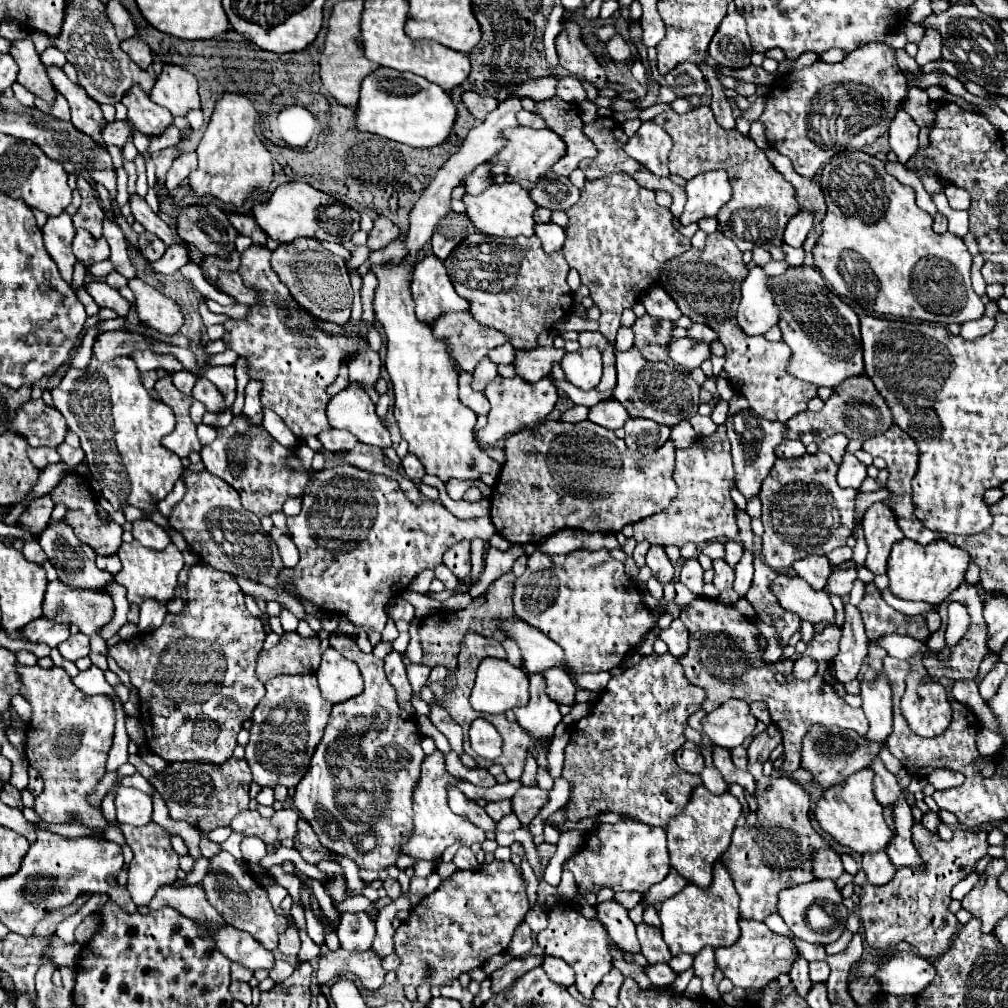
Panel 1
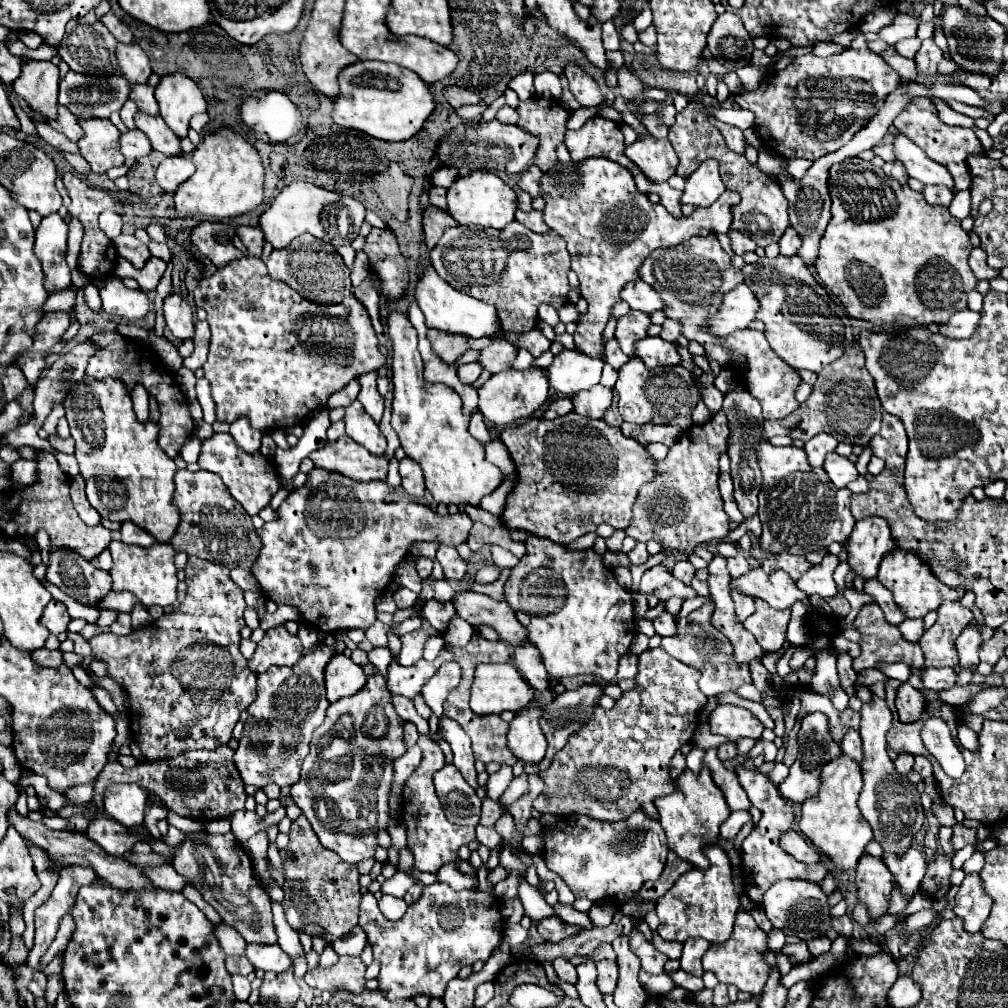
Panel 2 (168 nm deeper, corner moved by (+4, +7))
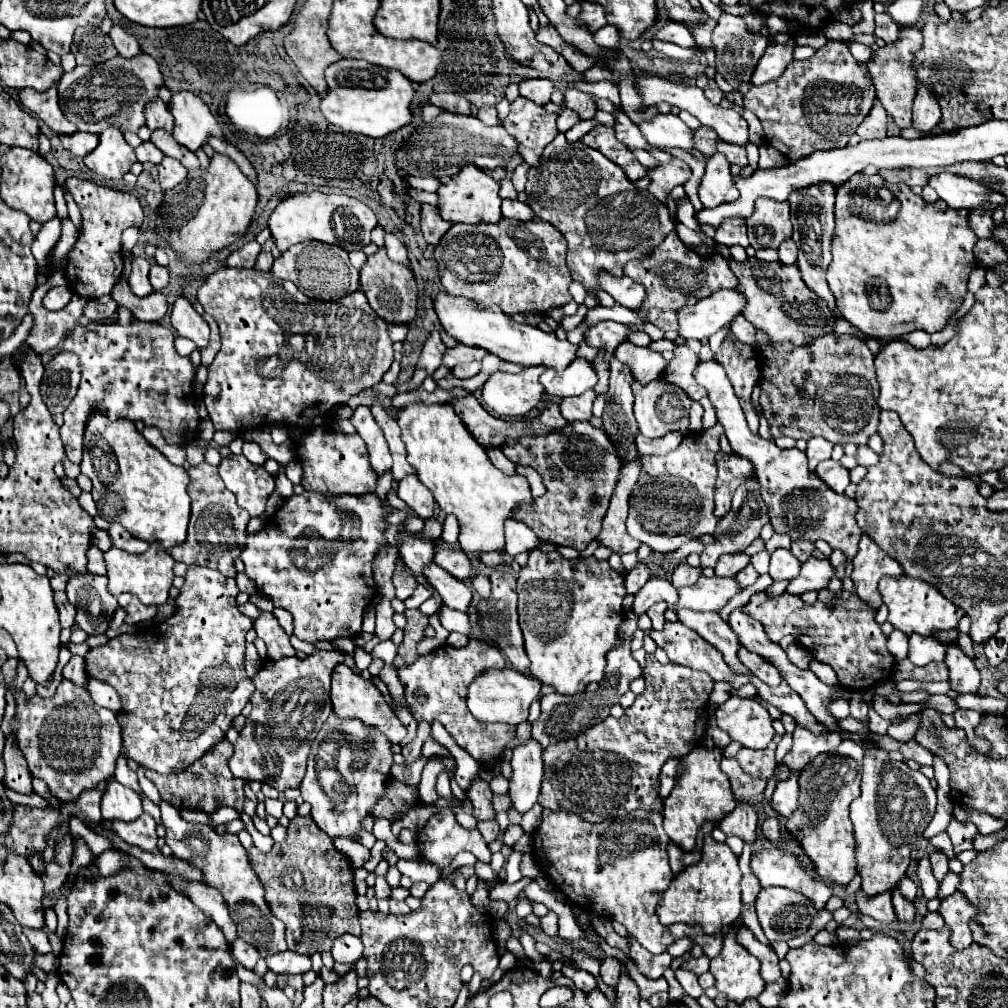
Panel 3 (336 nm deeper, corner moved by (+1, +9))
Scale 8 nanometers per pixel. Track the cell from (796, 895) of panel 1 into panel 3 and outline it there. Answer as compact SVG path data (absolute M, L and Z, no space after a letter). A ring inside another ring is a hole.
M787 888L761 890L757 894L755 908L769 942L805 934L819 914L809 898Z

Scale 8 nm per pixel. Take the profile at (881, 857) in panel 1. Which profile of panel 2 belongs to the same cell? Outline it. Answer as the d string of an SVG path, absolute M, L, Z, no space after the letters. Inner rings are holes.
M862 856L856 866L856 896L868 908L872 918L880 918L888 912L888 900L892 892L892 874L880 858Z

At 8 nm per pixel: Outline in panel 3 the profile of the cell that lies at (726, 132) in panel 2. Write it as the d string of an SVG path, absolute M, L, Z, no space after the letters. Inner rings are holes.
M719 140L717 152L725 154L725 156L727 156L727 160L729 160L731 164L747 166L747 152L745 152L745 148L743 148L743 146L739 146L739 144L729 144L729 142Z

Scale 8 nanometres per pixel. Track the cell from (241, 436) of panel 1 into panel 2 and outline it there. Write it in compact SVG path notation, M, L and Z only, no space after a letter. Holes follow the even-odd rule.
M214 434L210 440L202 442L202 454L198 458L200 468L214 472L222 478L230 494L242 504L242 508L250 514L256 516L264 506L268 506L270 498L280 490L278 486L278 472L276 466L268 460L264 460L260 454L246 454L240 448L236 448L234 440L230 434Z

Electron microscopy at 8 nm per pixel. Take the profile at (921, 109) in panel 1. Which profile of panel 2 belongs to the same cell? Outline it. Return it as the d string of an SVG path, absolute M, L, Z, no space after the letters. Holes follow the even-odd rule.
M912 98L906 104L906 108L894 118L894 128L896 128L896 132L904 132L904 136L908 136L914 144L918 144L934 162L938 162L950 170L950 174L954 176L956 192L970 190L972 180L968 178L966 160L968 160L968 156L972 156L976 152L984 152L984 148L972 128L958 128L958 126L942 124L928 98Z

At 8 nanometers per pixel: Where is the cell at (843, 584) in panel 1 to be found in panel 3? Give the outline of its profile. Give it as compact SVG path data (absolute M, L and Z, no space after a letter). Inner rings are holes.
M811 556L807 562L801 564L801 572L797 578L793 578L787 586L787 592L791 594L803 594L807 590L825 590L831 576L835 574L835 568L827 558L815 558Z

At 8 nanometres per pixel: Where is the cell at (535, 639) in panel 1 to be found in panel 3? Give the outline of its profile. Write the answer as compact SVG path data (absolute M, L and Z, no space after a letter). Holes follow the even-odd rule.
M431 564L429 568L425 568L425 578L429 580L429 584L441 594L441 600L445 606L459 610L459 612L467 612L473 600L473 590L469 586L465 586L461 580L453 578L451 574L447 574L443 568Z

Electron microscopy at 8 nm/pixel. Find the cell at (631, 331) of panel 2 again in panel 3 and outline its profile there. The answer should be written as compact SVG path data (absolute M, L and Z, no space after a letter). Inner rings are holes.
M599 322L597 326L591 326L587 332L585 332L585 340L591 342L591 346L595 348L607 348L607 354L605 354L605 360L611 360L611 352L621 344L621 342L627 342L631 334L631 328L625 326L625 324L619 324L619 322Z

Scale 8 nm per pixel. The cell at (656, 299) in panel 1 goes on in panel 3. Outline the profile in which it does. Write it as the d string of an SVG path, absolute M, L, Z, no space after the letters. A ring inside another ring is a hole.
M601 274L599 284L603 286L605 292L609 292L621 306L639 310L647 298L645 286L623 276L623 278L611 278L611 274Z

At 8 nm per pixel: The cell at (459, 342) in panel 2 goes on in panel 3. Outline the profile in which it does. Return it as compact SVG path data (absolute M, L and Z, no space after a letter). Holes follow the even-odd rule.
M439 330L431 332L425 346L423 346L423 352L421 352L421 358L419 358L417 366L415 366L415 372L413 372L411 380L409 380L409 390L415 390L427 376L431 376L441 366L445 350L447 350L447 346L443 344Z

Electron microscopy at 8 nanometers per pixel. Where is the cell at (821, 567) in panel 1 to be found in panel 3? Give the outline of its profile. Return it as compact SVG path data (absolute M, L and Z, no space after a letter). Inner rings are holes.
M779 548L771 554L769 576L773 580L793 580L799 574L799 568L801 568L801 562L793 556L791 550Z

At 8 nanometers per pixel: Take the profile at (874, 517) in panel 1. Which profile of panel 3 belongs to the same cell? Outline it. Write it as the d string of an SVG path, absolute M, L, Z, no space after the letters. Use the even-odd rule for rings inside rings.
M863 532L859 552L851 560L851 564L851 580L855 582L855 594L875 610L881 606L881 594L877 590L879 580L885 574L895 578L903 574L903 566L893 556L883 552L867 532Z

